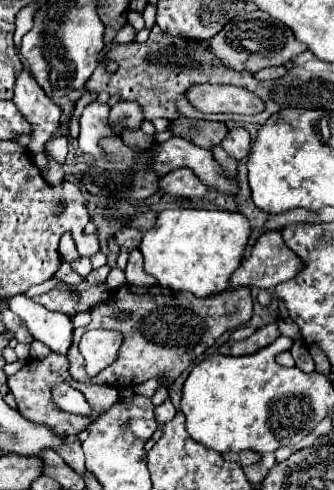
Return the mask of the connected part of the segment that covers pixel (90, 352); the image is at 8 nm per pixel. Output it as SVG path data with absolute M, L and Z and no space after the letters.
M88 330L79 344L88 376L96 376L104 366L112 364L118 356L120 344L122 334L118 334L116 330Z

